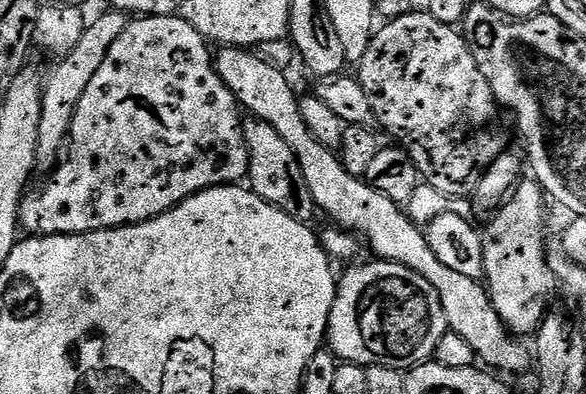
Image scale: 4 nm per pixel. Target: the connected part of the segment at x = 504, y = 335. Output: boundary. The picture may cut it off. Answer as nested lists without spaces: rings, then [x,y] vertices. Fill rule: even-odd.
[[[221,46],[214,55],[216,75],[222,77],[230,93],[234,93],[237,103],[251,118],[266,121],[266,125],[271,125],[278,137],[282,137],[282,141],[290,145],[294,157],[298,157],[302,177],[306,177],[310,197],[314,197],[317,208],[323,214],[325,211],[336,222],[333,224],[339,230],[351,231],[363,240],[367,250],[369,247],[376,254],[373,256],[377,260],[406,265],[406,269],[414,269],[418,277],[426,277],[426,281],[434,285],[438,301],[442,301],[448,329],[458,333],[462,341],[470,344],[470,349],[474,349],[477,360],[485,368],[500,372],[524,371],[530,367],[529,348],[527,351],[520,344],[523,342],[519,338],[510,338],[510,332],[502,325],[502,317],[494,313],[488,288],[483,282],[465,277],[442,265],[434,249],[430,249],[428,236],[421,224],[414,223],[401,204],[390,201],[390,197],[378,193],[378,189],[370,189],[370,185],[361,176],[346,173],[346,165],[342,165],[339,154],[333,148],[322,145],[322,141],[318,141],[318,137],[310,133],[310,128],[302,118],[298,94],[288,84],[287,77],[274,64],[267,63],[262,56],[256,54],[260,53],[242,47]]]

